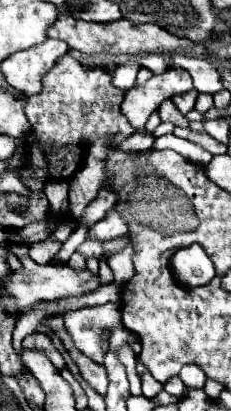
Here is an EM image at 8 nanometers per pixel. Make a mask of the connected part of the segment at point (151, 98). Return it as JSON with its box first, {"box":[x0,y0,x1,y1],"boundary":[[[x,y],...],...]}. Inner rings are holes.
{"box":[121,66,193,132],"boundary":[[[173,66],[167,72],[149,78],[147,84],[131,88],[121,102],[121,114],[129,120],[133,130],[139,132],[143,130],[151,112],[155,112],[167,98],[189,90],[193,90],[191,74]]]}

